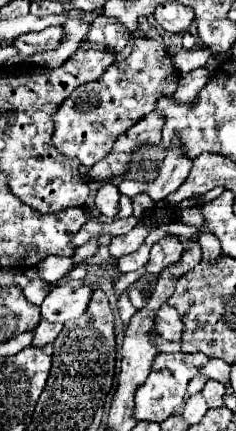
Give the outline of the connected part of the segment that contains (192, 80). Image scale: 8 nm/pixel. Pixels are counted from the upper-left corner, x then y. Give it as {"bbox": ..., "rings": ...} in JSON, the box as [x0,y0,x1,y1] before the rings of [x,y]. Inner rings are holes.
{"bbox":[172,68,210,106],"rings":[[[196,68],[188,74],[182,74],[178,90],[172,96],[174,102],[184,102],[184,106],[194,106],[202,86],[206,86],[208,80],[210,80],[210,72],[206,68]]]}

